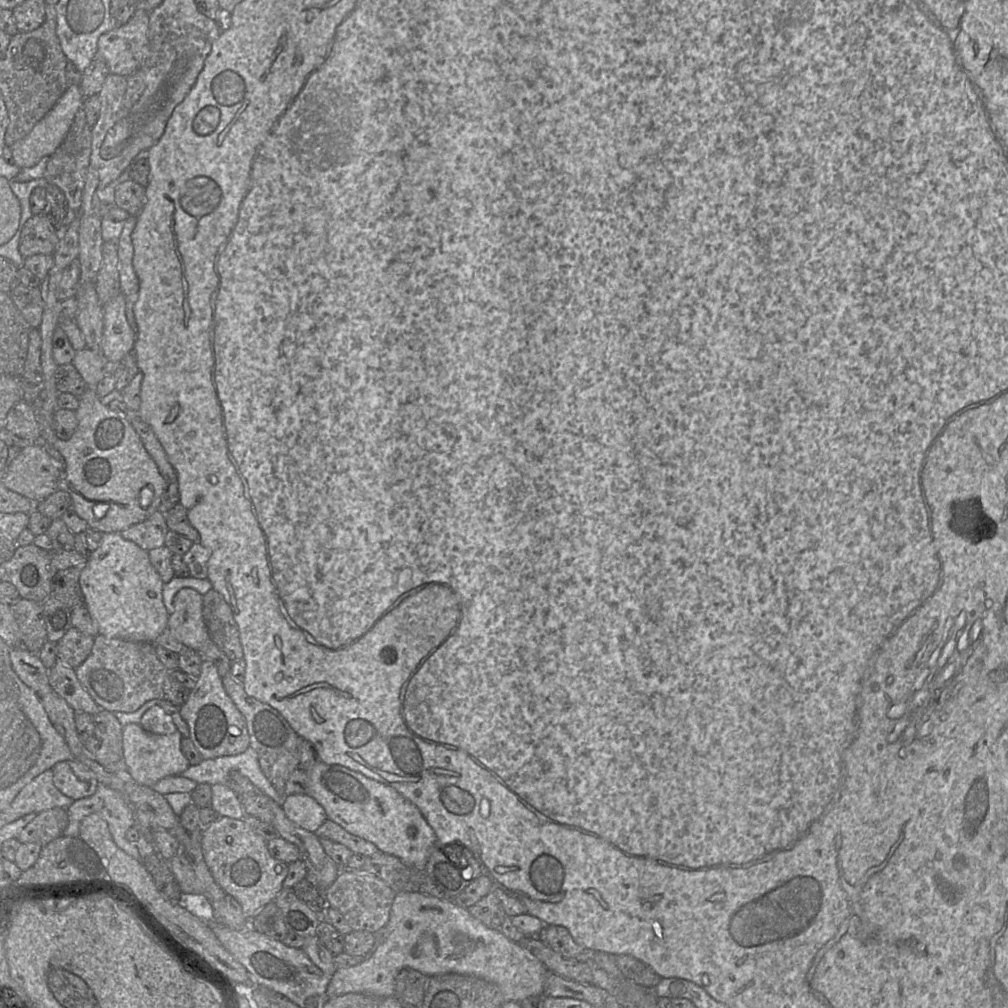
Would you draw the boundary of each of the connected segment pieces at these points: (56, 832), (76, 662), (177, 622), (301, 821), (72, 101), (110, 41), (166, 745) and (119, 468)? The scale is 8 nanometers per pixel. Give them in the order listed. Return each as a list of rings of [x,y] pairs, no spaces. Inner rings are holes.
[[[53,808],[39,812],[18,834],[20,843],[37,843],[46,845],[63,835],[68,824],[67,810]]]
[[[72,626],[57,643],[58,659],[76,669],[90,655],[94,640],[95,636],[85,634]]]
[[[182,588],[176,593],[173,604],[168,628],[177,640],[194,651],[212,641],[202,613],[203,595],[193,588]]]
[[[308,794],[286,795],[281,807],[290,821],[313,833],[328,818],[325,809]]]
[[[69,85],[53,108],[32,128],[21,140],[14,143],[10,150],[13,163],[20,169],[29,168],[38,163],[43,157],[50,156],[63,142],[74,121],[76,113],[83,108],[84,96],[79,85]]]
[[[138,8],[123,25],[116,25],[98,39],[97,58],[107,64],[110,73],[131,75],[146,60],[149,53],[149,13]]]
[[[129,723],[122,727],[122,755],[126,764],[126,778],[141,785],[151,787],[167,776],[180,776],[190,763],[181,750],[182,735],[179,731],[172,734],[154,734],[142,728],[140,724]]]
[[[88,388],[79,397],[79,406],[75,411],[77,428],[70,439],[59,439],[52,426],[52,418],[40,417],[41,443],[51,445],[60,452],[64,459],[61,487],[72,499],[72,509],[85,520],[91,529],[103,533],[121,532],[132,525],[148,519],[161,510],[165,490],[165,480],[157,464],[145,449],[130,418],[119,415],[102,404],[94,388]]]

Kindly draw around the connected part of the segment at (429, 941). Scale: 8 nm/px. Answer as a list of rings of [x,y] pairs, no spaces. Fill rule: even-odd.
[[[399,892],[396,893],[391,911],[390,917],[386,924],[386,926],[382,929],[380,933],[374,933],[379,935],[379,943],[378,946],[372,950],[372,952],[363,959],[357,965],[353,965],[350,967],[338,967],[335,972],[331,976],[331,980],[327,987],[327,995],[328,999],[332,997],[341,996],[348,993],[365,993],[374,995],[377,997],[389,997],[394,996],[395,993],[395,979],[397,974],[403,968],[412,968],[417,970],[418,972],[430,977],[434,975],[446,974],[446,973],[457,973],[462,975],[470,975],[478,978],[482,978],[486,981],[489,981],[499,987],[501,990],[505,1001],[513,1001],[513,1002],[521,1002],[523,999],[531,997],[531,996],[541,996],[544,991],[544,983],[547,976],[548,969],[544,964],[539,961],[535,956],[533,956],[530,952],[522,948],[518,943],[506,938],[503,933],[499,929],[491,929],[484,925],[481,921],[474,918],[466,908],[460,907],[457,905],[453,899],[439,899],[430,895],[424,895],[419,892]]]

